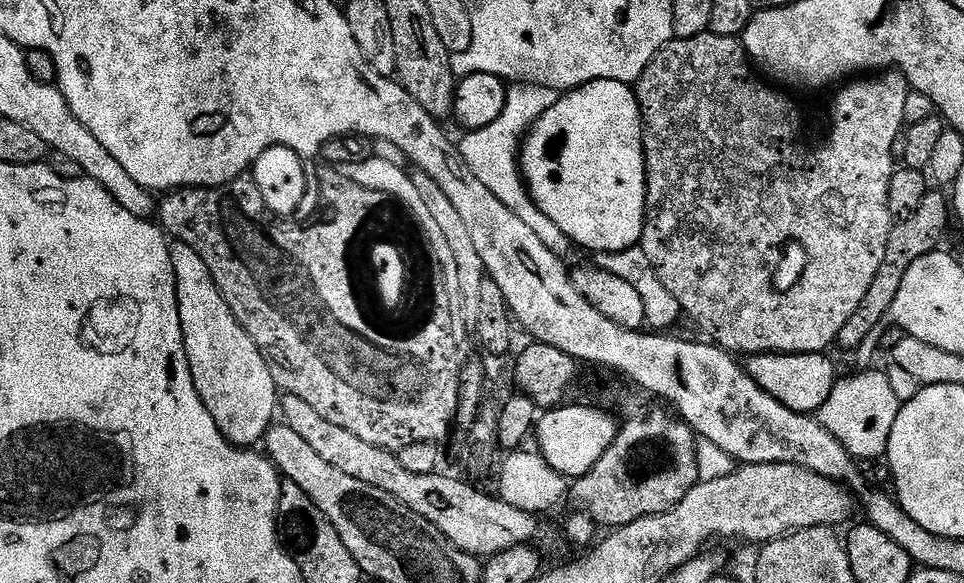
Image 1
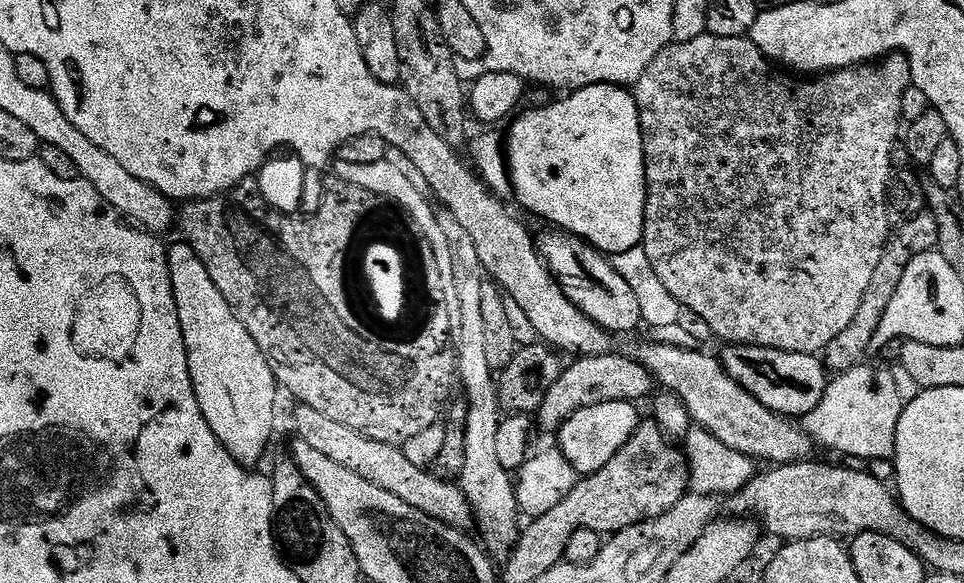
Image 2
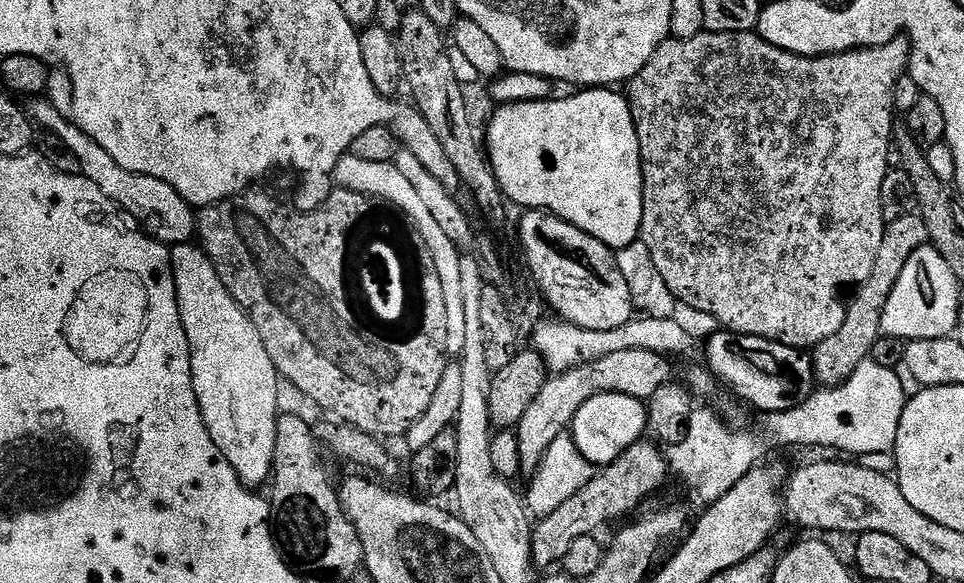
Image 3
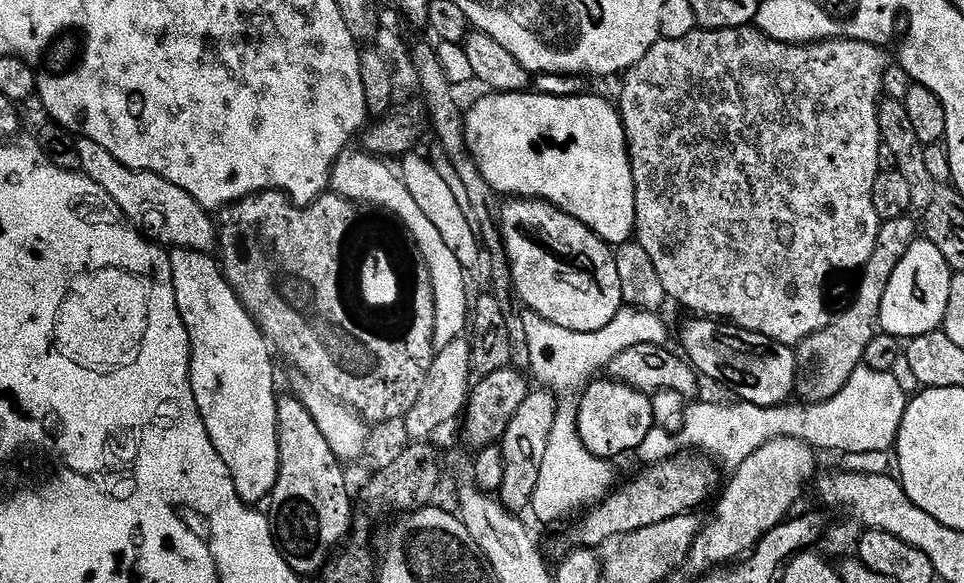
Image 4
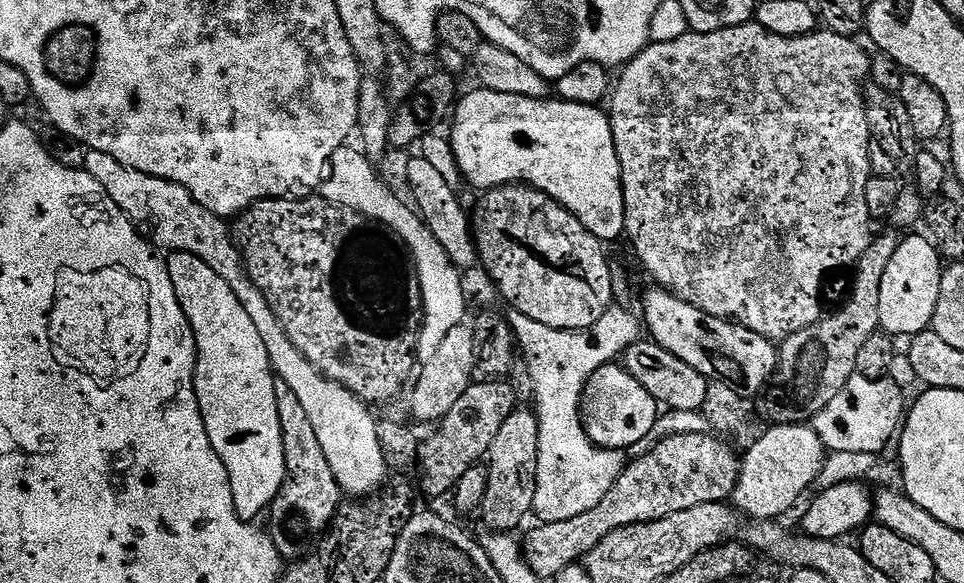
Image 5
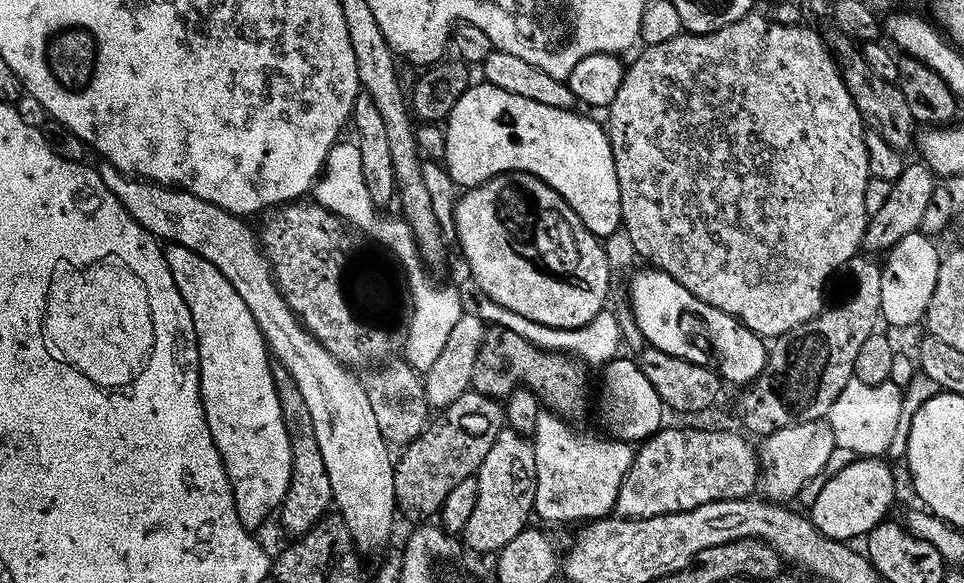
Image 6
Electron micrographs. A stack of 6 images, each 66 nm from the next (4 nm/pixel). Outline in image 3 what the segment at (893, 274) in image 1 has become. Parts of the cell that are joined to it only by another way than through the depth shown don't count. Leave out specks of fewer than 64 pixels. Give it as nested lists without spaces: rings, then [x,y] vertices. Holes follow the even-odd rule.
[[[909,214],[885,223],[882,247],[878,250],[878,259],[874,261],[874,270],[870,270],[870,278],[866,278],[866,282],[855,289],[856,301],[847,305],[842,330],[838,330],[838,334],[830,334],[830,338],[816,345],[811,353],[812,371],[817,385],[835,386],[846,382],[862,361],[873,355],[872,347],[876,339],[882,336],[882,314],[886,310],[886,302],[890,302],[894,282],[898,282],[906,262],[910,262],[910,254],[928,243],[926,222],[918,214]]]

